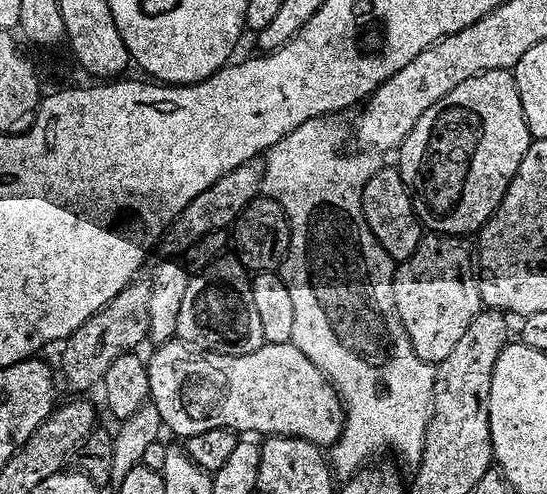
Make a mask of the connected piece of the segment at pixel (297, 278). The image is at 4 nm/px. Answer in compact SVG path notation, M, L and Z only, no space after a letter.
M322 117L320 119L308 119L299 129L287 133L274 147L269 148L263 155L263 170L261 172L261 191L268 198L277 199L281 208L289 218L289 251L285 255L283 264L283 278L287 289L291 289L291 302L295 308L295 329L291 342L312 361L324 375L328 375L333 382L334 389L341 397L341 403L345 406L345 428L338 437L337 442L331 448L331 467L338 476L348 477L356 471L360 471L368 455L381 451L384 447L390 447L398 451L409 465L415 465L421 459L423 453L423 441L425 440L425 426L429 424L429 418L433 415L433 386L437 380L437 372L434 364L423 361L415 353L403 325L395 318L393 310L393 272L395 261L379 245L379 241L371 233L367 221L363 217L363 205L361 194L371 181L379 166L378 156L373 153L357 153L361 155L344 155L341 152L341 138L345 131L332 123L333 119Z

